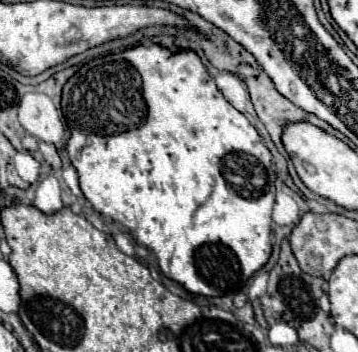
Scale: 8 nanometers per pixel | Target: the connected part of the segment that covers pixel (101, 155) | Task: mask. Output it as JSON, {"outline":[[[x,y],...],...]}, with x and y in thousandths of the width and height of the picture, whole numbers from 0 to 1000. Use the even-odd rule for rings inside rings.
{"outline":[[[388,128],[355,139],[327,156],[293,156],[237,185],[176,253],[176,321],[187,355],[198,366],[198,395],[187,406],[187,435],[204,474],[221,491],[221,520],[237,565],[260,582],[260,594],[282,611],[310,616],[321,634],[344,639],[377,679],[383,696],[411,702],[433,719],[450,776],[500,810],[511,810],[528,832],[612,844],[628,832],[656,832],[684,815],[712,770],[723,770],[757,730],[757,594],[768,577],[768,480],[757,474],[757,429],[729,401],[718,366],[690,344],[690,332],[662,315],[640,287],[628,287],[623,264],[606,253],[595,219],[578,207],[556,156],[534,139],[478,151],[444,128]]]}

